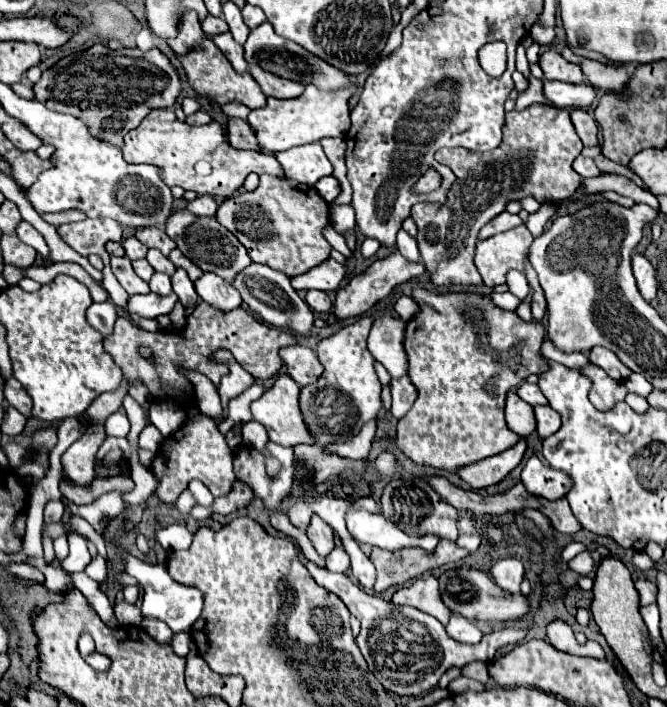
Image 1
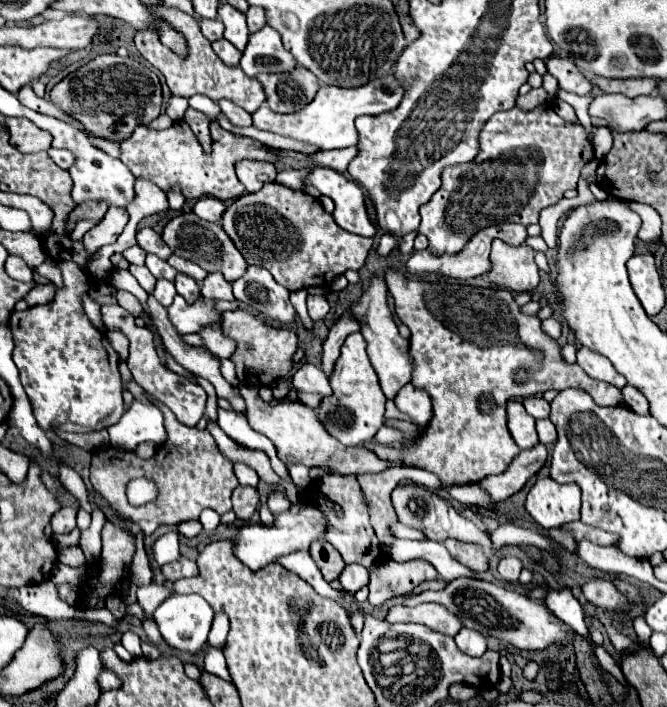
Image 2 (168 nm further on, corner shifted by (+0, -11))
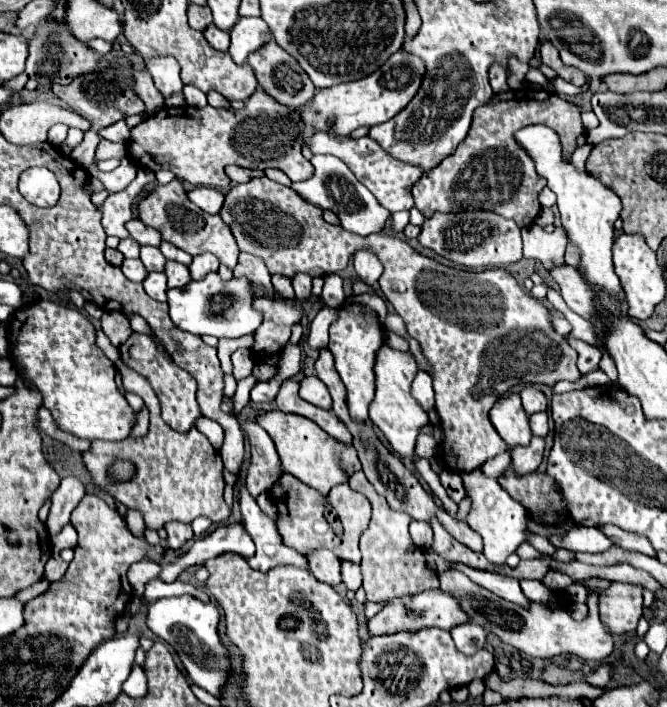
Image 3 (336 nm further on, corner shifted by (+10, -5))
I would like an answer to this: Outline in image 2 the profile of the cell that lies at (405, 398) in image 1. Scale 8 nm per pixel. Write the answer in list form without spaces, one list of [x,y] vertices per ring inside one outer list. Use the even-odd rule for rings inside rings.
[[[407,384],[399,390],[399,396],[395,398],[395,404],[401,412],[409,414],[417,424],[425,426],[429,424],[433,416],[433,406],[431,406],[431,396],[425,390],[415,388],[413,384]]]

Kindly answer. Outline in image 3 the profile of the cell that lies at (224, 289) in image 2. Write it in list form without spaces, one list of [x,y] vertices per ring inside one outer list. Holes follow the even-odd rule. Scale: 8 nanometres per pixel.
[[[201,254],[201,256],[195,256],[195,258],[193,258],[193,264],[189,266],[191,278],[193,278],[193,280],[205,278],[205,274],[217,272],[217,268],[219,268],[219,260],[213,258],[213,254]]]

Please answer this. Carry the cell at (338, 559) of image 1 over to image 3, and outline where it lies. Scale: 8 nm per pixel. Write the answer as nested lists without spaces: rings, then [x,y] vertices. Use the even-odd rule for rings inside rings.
[[[341,562],[341,578],[343,578],[343,584],[347,586],[347,590],[357,590],[361,586],[361,570],[357,564],[353,562]]]

